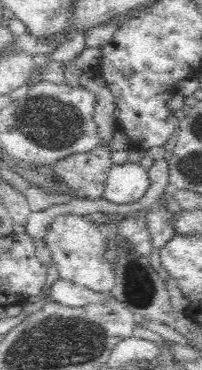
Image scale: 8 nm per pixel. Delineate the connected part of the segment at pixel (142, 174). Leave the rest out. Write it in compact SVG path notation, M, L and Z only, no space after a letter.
M114 164L103 187L103 198L117 205L135 203L147 193L150 185L148 170L139 164Z

